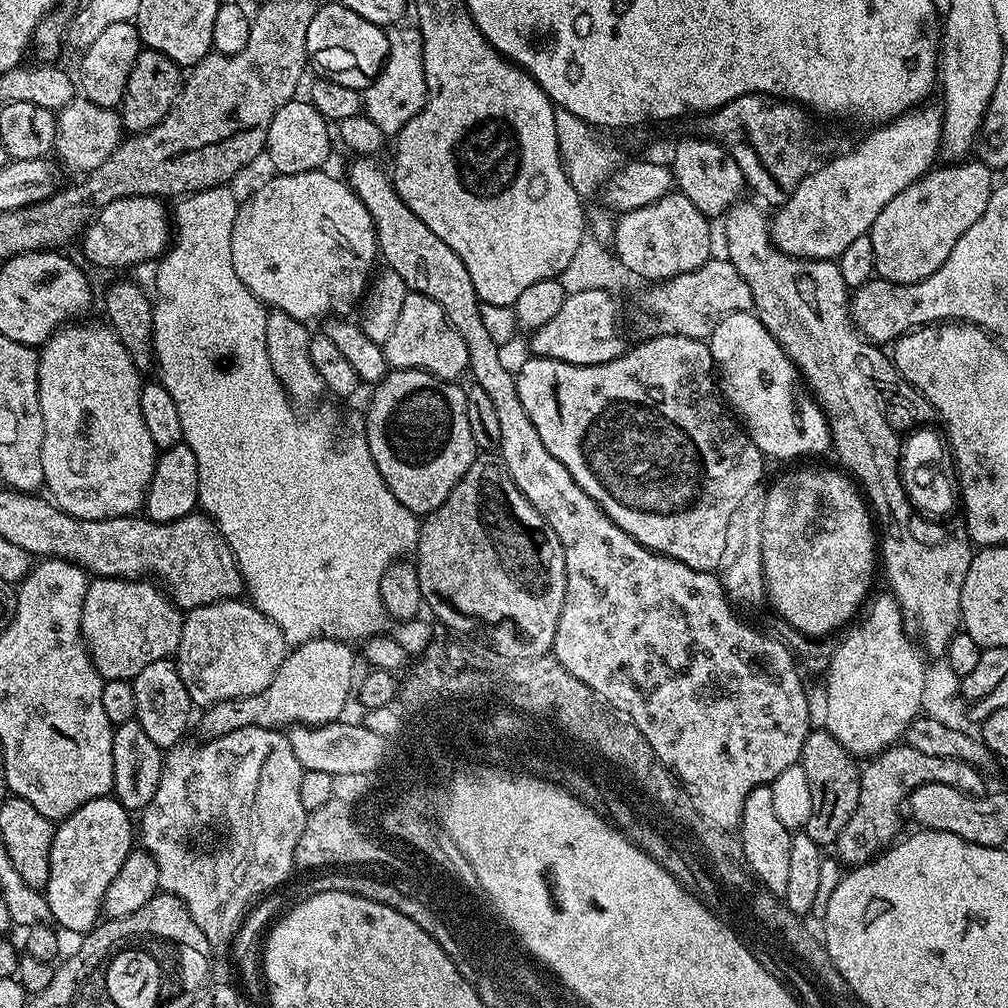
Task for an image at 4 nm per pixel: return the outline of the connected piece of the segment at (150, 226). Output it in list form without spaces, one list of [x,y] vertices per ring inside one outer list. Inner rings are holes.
[[[127,196],[99,209],[82,233],[85,258],[100,268],[124,268],[127,264],[144,264],[147,260],[159,261],[170,243],[170,212],[164,209],[164,204],[163,199],[155,196]]]

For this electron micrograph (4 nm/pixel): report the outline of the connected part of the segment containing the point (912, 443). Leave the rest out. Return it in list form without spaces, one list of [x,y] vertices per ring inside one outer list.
[[[921,426],[910,431],[903,437],[900,450],[900,485],[904,488],[904,496],[907,503],[917,513],[925,512],[928,516],[944,516],[947,512],[957,511],[958,508],[958,481],[956,478],[956,466],[952,463],[952,454],[945,437],[940,436],[932,426]]]

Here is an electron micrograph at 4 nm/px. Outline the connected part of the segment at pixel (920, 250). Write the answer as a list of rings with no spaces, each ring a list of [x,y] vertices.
[[[976,158],[949,164],[949,168],[933,167],[906,186],[902,194],[890,198],[872,223],[873,266],[879,279],[892,284],[913,284],[926,279],[950,258],[954,242],[982,218],[994,187],[993,169]]]

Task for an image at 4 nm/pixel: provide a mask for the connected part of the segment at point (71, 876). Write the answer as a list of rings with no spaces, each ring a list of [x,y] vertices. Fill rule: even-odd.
[[[107,795],[86,802],[86,806],[74,810],[74,814],[55,825],[46,895],[52,920],[65,933],[87,934],[101,919],[106,890],[118,870],[122,870],[122,862],[134,850],[134,820],[128,816],[131,816],[129,809]]]

